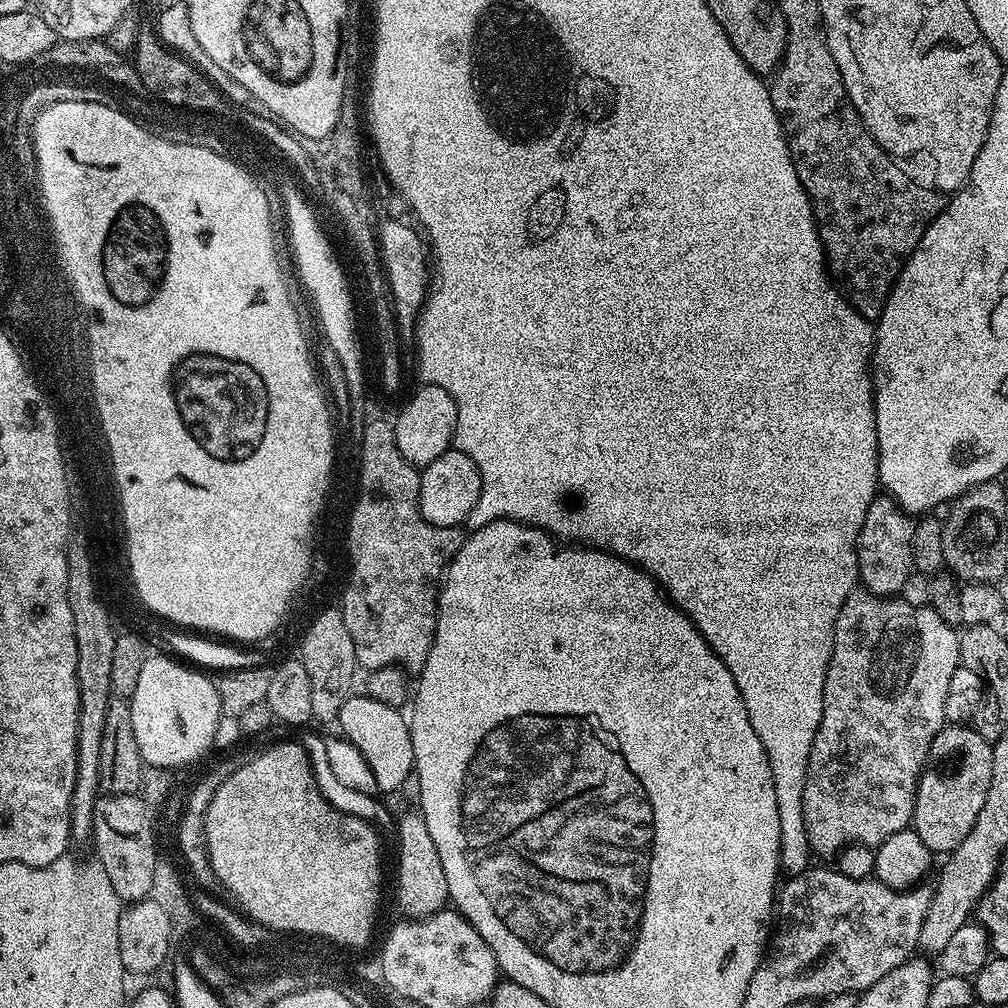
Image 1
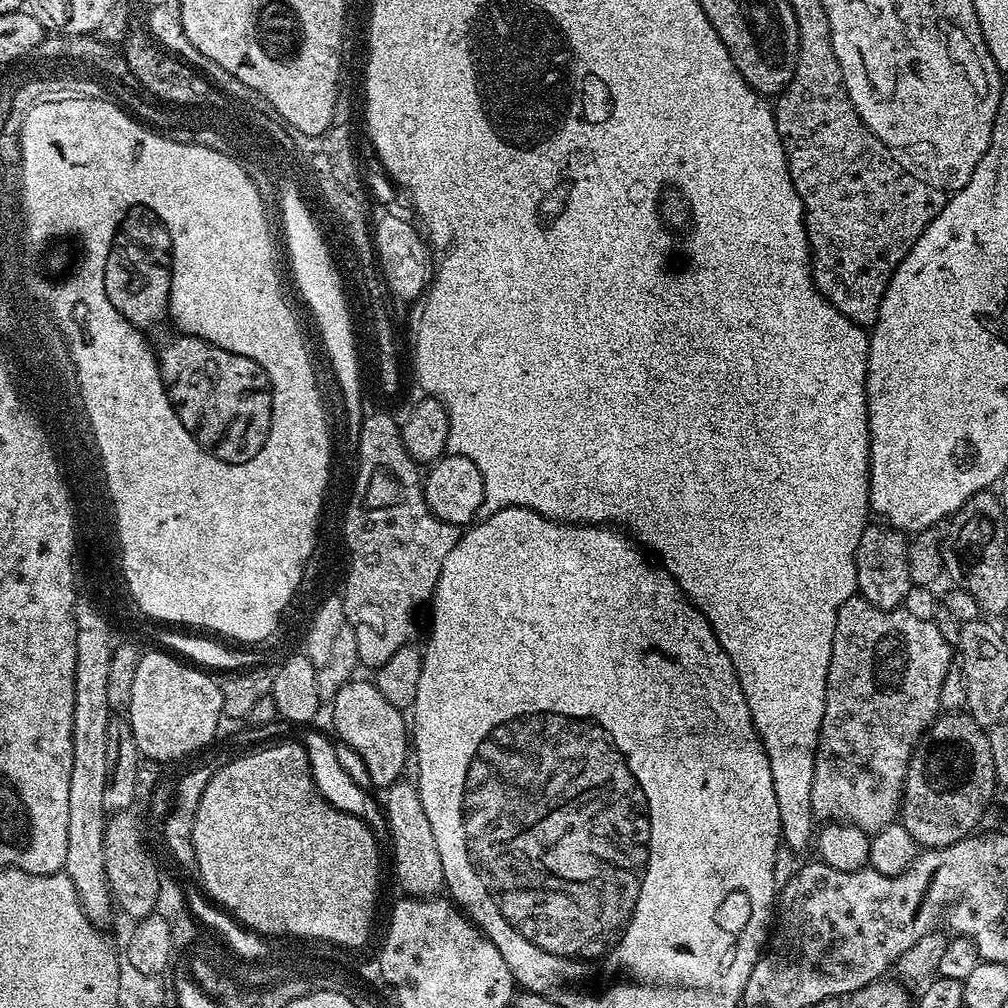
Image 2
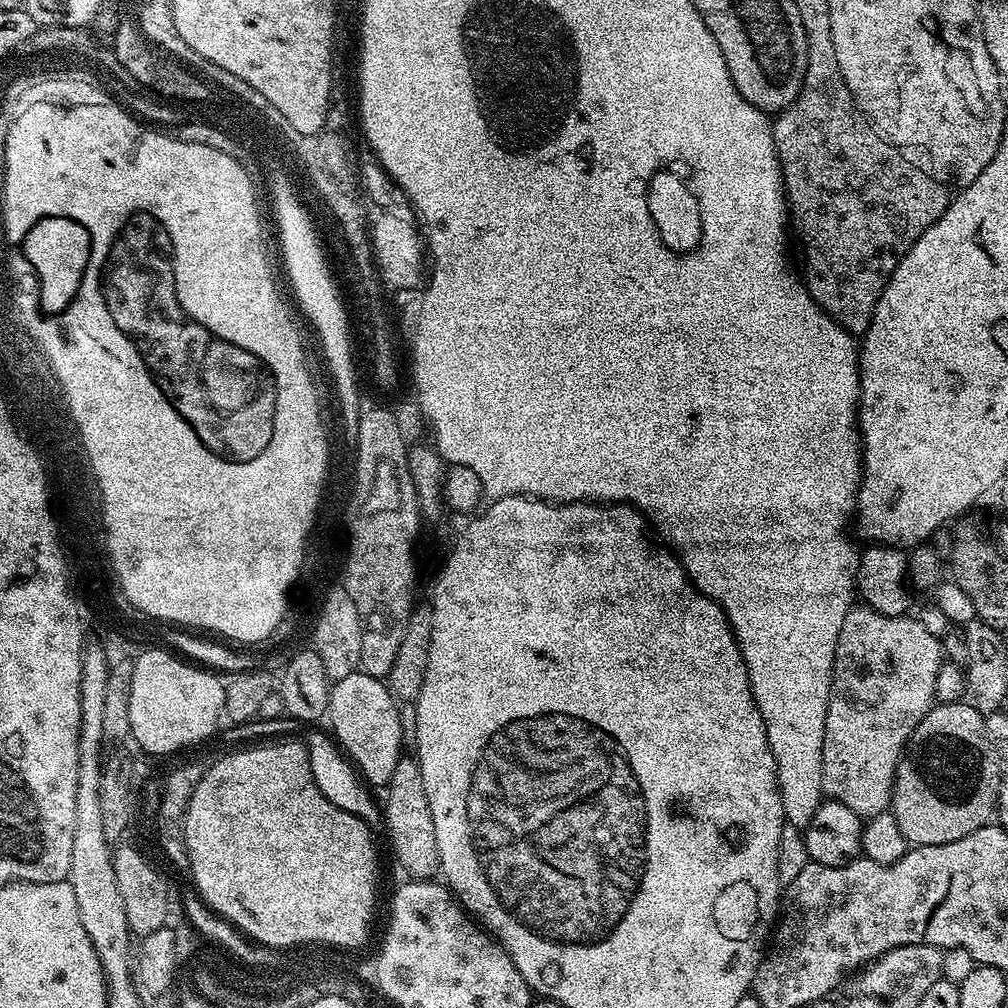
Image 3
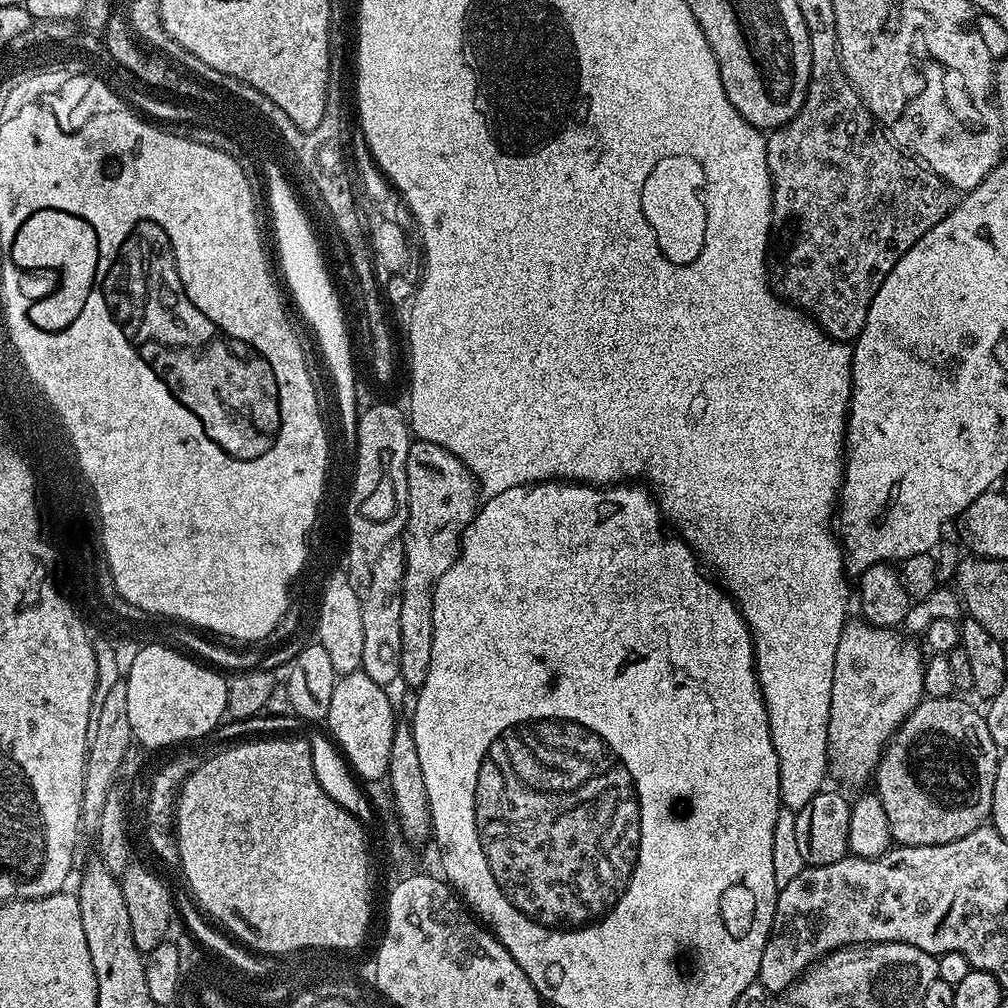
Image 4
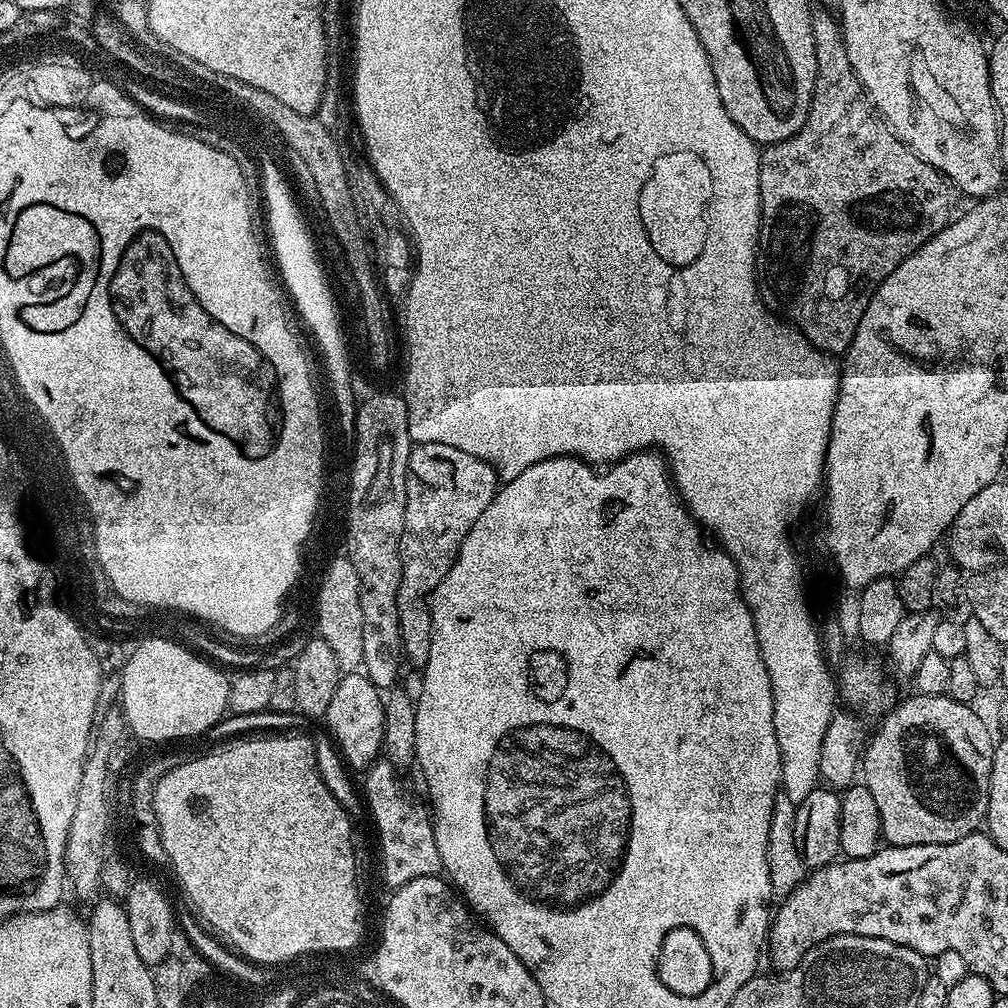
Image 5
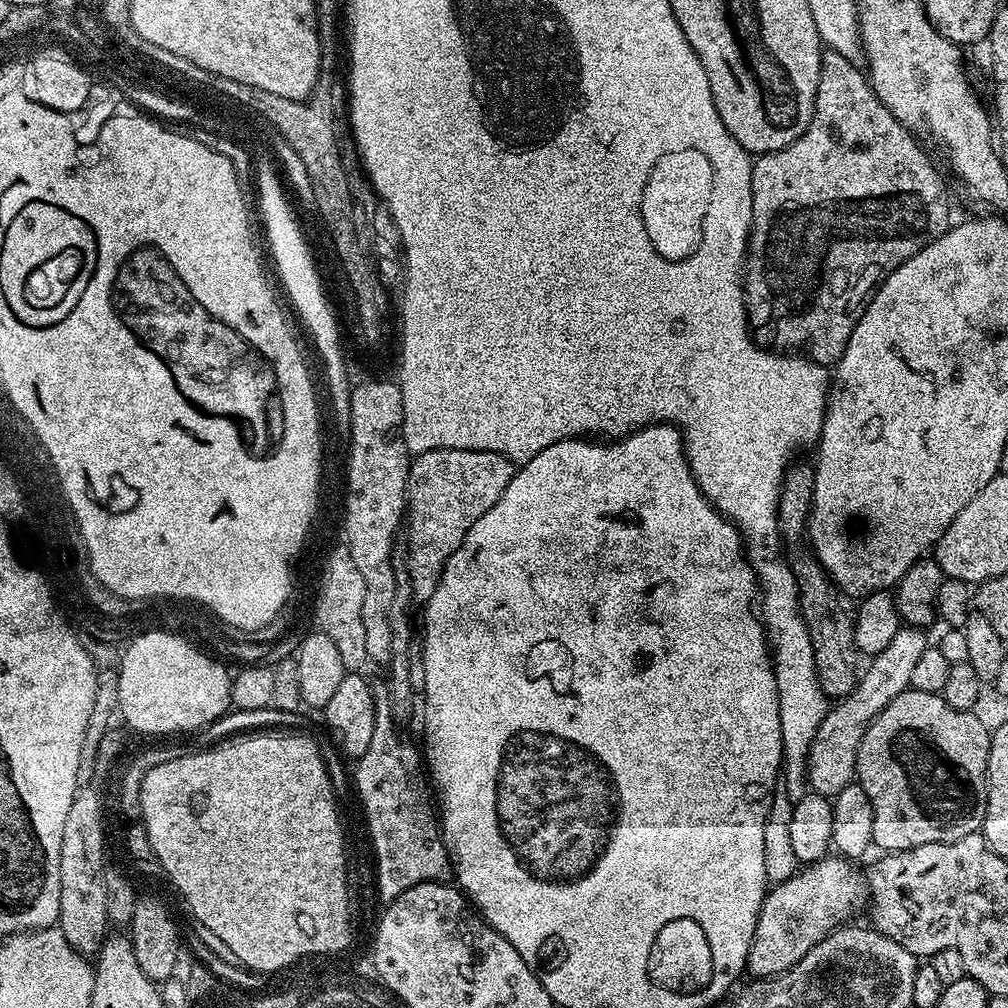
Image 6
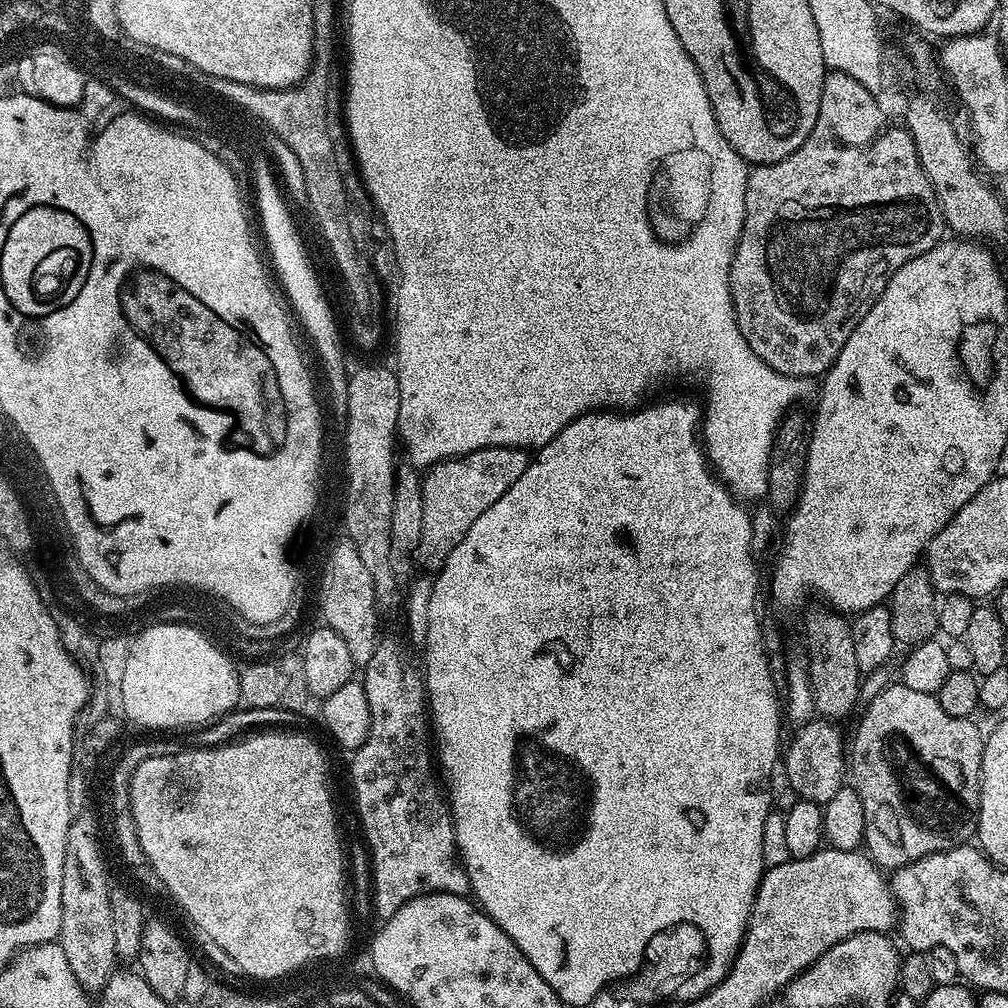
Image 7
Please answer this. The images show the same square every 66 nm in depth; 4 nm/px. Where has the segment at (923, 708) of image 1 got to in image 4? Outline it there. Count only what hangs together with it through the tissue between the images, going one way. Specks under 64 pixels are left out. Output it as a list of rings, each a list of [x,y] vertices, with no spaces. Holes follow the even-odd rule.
[[[852,618],[847,621],[838,638],[838,650],[836,651],[836,661],[834,662],[834,682],[830,690],[830,722],[828,723],[828,770],[831,779],[841,780],[844,784],[864,784],[873,779],[878,762],[884,753],[884,747],[888,745],[892,736],[900,729],[902,722],[909,716],[912,711],[920,704],[924,696],[924,665],[926,663],[925,653],[920,653],[921,645],[915,644],[903,631],[895,628],[879,628],[869,624],[863,618]]]

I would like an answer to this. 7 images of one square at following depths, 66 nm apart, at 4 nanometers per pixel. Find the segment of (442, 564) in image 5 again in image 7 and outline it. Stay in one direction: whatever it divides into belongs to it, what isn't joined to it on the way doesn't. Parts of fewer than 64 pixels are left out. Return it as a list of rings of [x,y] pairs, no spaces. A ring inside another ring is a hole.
[[[483,448],[474,450],[465,456],[458,456],[455,460],[441,460],[440,463],[432,465],[423,473],[422,483],[420,485],[420,497],[422,498],[422,526],[420,527],[420,546],[419,555],[424,555],[433,566],[439,566],[444,563],[445,558],[466,538],[466,530],[522,478],[526,470],[529,453],[522,448]]]

